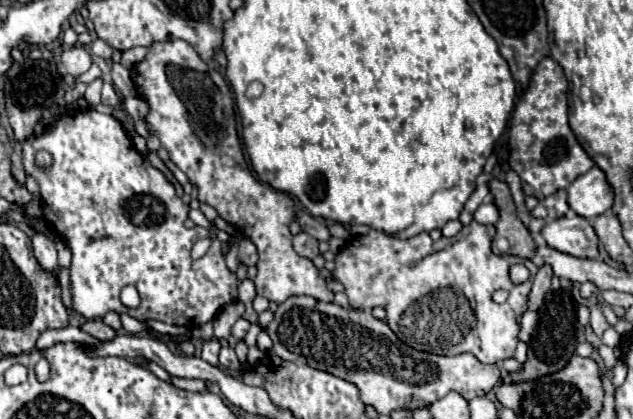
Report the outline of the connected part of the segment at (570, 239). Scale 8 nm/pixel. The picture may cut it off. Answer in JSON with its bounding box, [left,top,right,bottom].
[542,216,598,258]

